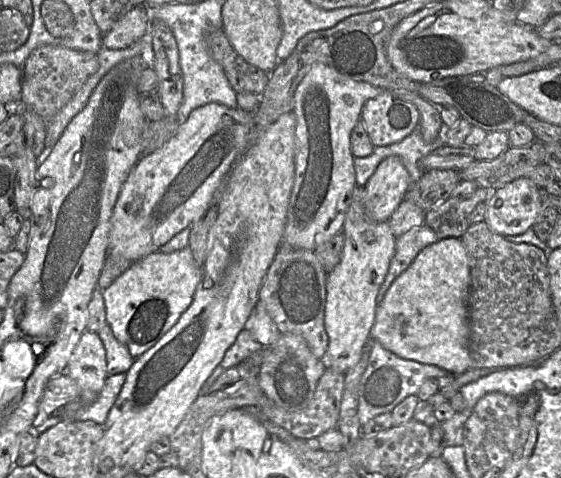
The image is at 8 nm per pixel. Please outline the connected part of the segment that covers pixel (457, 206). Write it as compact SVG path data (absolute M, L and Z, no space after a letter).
M478 188L466 200L449 197L424 212L425 225L432 228L439 239L461 239L469 227L469 217L476 205L480 202L486 202L495 190Z

